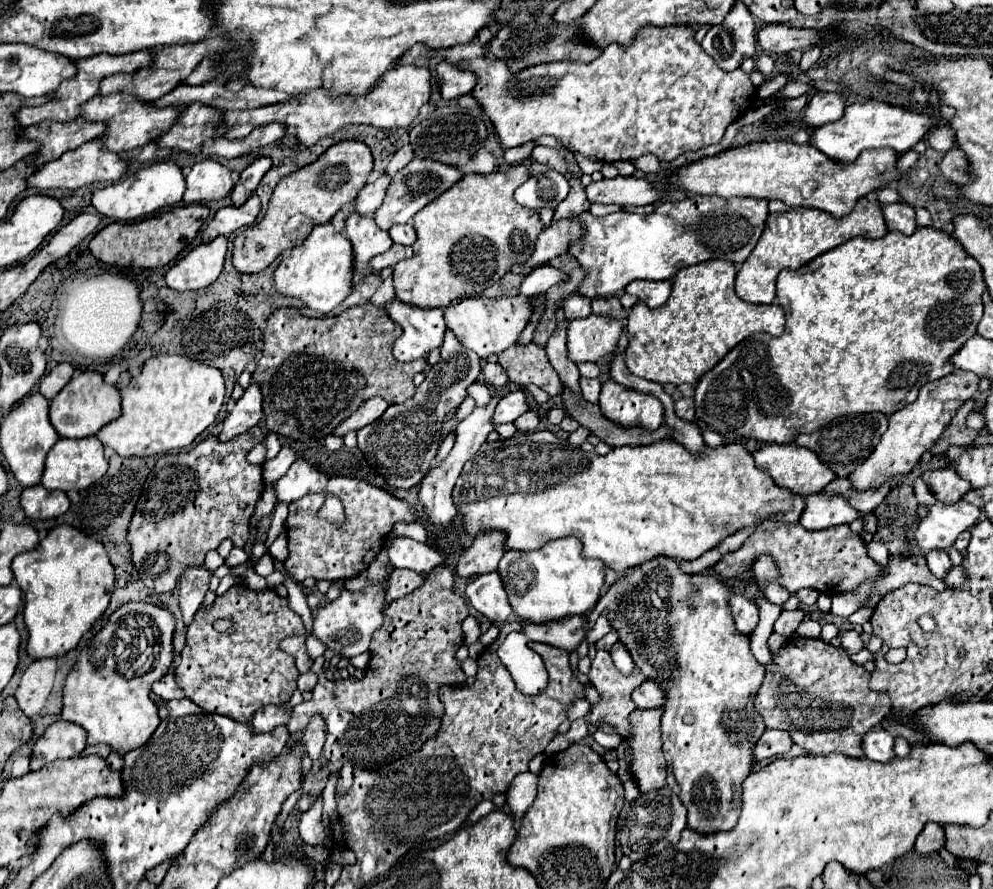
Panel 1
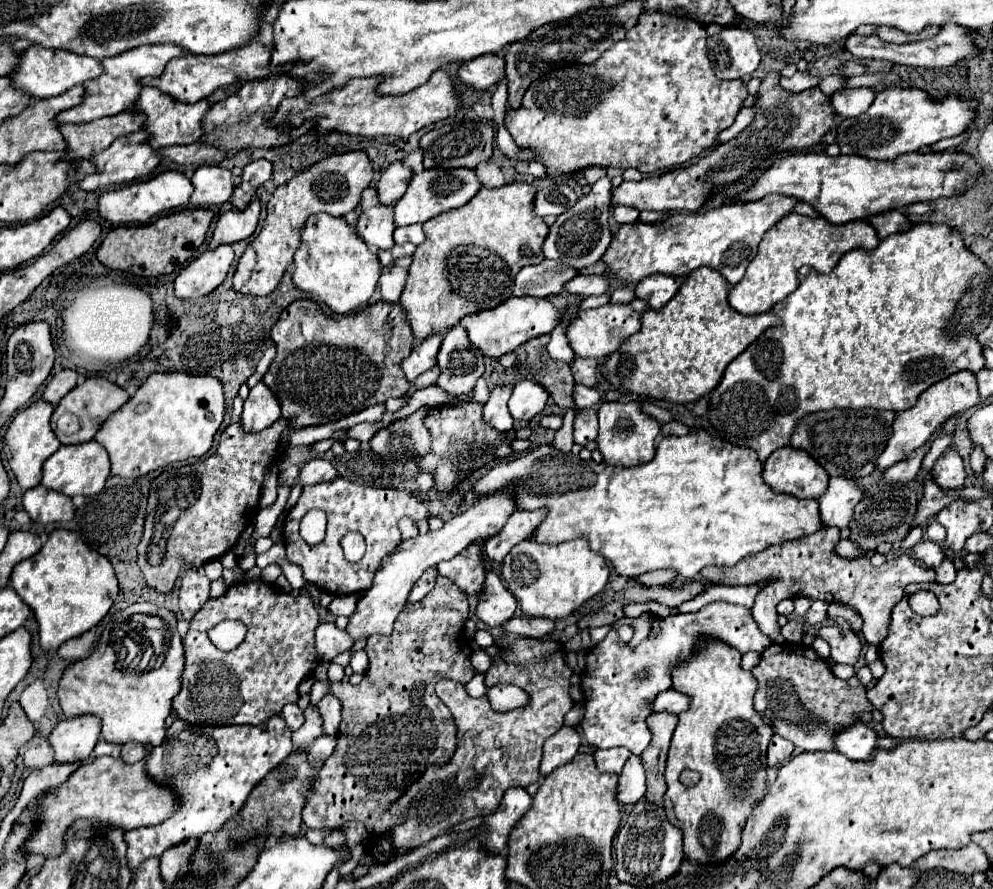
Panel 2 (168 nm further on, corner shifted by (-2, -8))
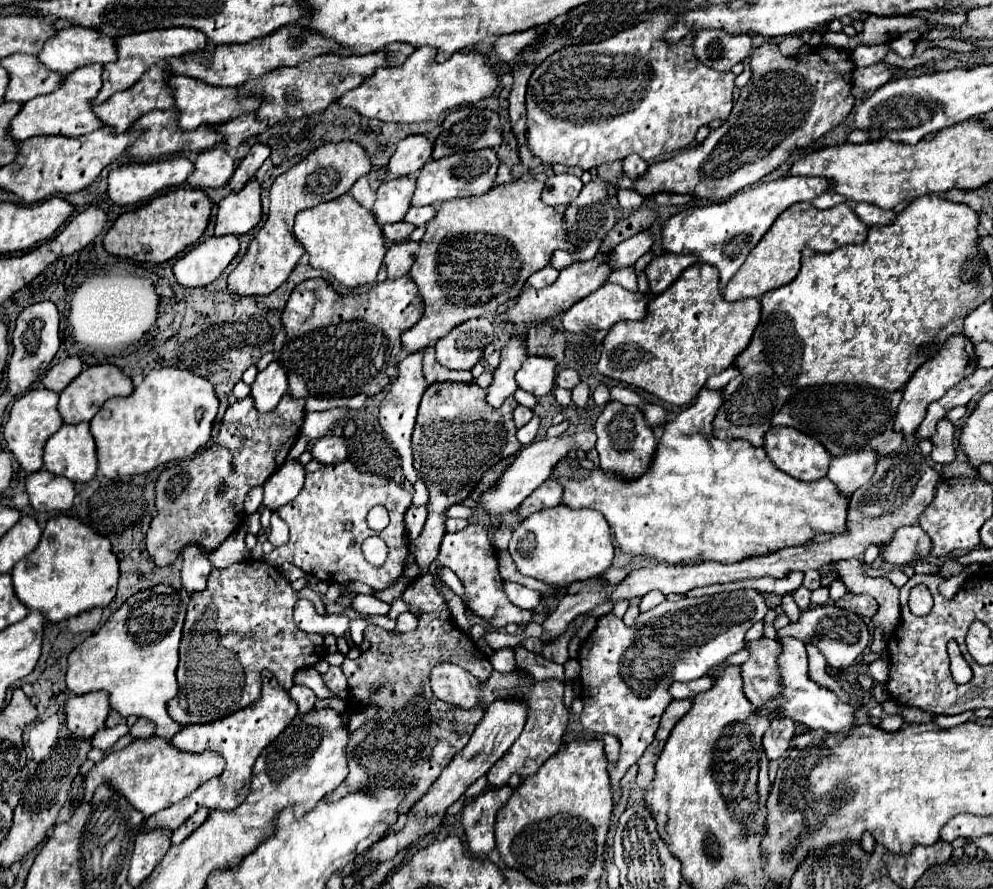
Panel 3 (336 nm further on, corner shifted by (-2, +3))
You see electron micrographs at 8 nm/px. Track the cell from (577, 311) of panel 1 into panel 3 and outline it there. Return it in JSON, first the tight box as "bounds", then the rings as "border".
{"bounds":[607,265,638,292],"border":[[[634,265],[614,271],[610,274],[607,282],[619,284],[631,292],[638,291]]]}

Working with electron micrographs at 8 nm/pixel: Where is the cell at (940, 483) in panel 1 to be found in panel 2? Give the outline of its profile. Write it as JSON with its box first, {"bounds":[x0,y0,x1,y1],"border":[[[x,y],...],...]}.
{"bounds":[931,449,965,489],"border":[[[947,449],[931,469],[935,483],[941,489],[963,489],[965,487],[965,469],[963,461],[955,449]]]}

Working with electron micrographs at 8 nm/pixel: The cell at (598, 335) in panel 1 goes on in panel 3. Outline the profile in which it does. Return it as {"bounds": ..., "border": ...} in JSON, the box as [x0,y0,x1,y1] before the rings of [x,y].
{"bounds":[563,284,651,334],"border":[[[603,284],[599,290],[593,294],[585,296],[583,300],[575,302],[563,316],[563,326],[569,332],[581,334],[581,328],[591,328],[591,330],[609,330],[613,324],[621,320],[643,320],[647,314],[647,302],[649,302],[651,292],[629,292],[619,284]]]}

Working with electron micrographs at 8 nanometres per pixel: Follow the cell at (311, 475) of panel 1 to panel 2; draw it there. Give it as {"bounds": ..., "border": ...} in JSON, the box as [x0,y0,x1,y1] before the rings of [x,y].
{"bounds":[297,459,337,487],"border":[[[311,459],[309,463],[305,463],[301,467],[297,483],[301,487],[305,487],[305,485],[323,483],[323,481],[333,481],[335,477],[337,477],[337,471],[335,471],[335,467],[329,461],[325,461],[325,459]]]}

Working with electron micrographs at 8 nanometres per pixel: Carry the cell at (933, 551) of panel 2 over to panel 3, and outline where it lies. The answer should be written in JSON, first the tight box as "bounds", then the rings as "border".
{"bounds":[883,526,931,568],"border":[[[901,526],[889,542],[885,542],[883,562],[903,568],[911,560],[927,556],[931,550],[931,538],[919,526]]]}

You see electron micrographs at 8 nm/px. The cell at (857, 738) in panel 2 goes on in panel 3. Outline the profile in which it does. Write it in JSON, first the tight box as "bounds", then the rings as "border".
{"bounds":[755,638,855,734],"border":[[[779,638],[781,642],[781,656],[777,658],[777,666],[779,666],[779,676],[781,676],[781,694],[775,696],[775,700],[769,700],[761,710],[755,710],[757,716],[765,716],[765,718],[773,718],[777,716],[785,716],[797,724],[803,724],[807,728],[823,728],[831,734],[839,734],[839,732],[847,732],[849,728],[855,726],[855,718],[853,718],[853,708],[849,704],[843,704],[835,692],[831,692],[825,686],[815,684],[809,678],[807,672],[807,654],[805,654],[805,644],[795,640],[795,638]]]}

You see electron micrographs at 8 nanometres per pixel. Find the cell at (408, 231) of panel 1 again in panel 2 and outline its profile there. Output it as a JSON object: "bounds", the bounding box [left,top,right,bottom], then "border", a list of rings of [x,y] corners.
{"bounds":[393,223,425,245],"border":[[[419,223],[409,225],[409,227],[397,227],[393,233],[393,239],[397,245],[401,243],[413,243],[413,245],[421,245],[425,241],[425,233],[421,229]]]}

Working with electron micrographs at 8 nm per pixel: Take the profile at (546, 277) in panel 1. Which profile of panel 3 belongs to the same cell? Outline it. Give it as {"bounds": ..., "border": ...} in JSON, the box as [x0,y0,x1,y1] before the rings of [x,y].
{"bounds":[611,232,653,270],"border":[[[639,232],[639,234],[627,238],[625,242],[621,242],[615,248],[615,254],[611,258],[613,268],[619,270],[619,268],[635,264],[639,256],[643,256],[645,252],[651,250],[651,246],[653,246],[653,236],[649,232]]]}

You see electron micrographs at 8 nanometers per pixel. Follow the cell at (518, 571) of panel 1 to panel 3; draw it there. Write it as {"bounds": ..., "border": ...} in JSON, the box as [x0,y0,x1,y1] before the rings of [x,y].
{"bounds":[509,504,615,588],"border":[[[565,504],[543,508],[541,512],[527,516],[515,528],[509,542],[509,554],[521,574],[557,588],[567,588],[571,582],[601,576],[611,566],[613,552],[615,548],[611,544],[607,520],[595,510],[569,510]]]}

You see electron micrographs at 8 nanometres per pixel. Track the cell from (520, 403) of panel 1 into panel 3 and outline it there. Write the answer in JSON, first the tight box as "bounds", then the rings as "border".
{"bounds":[515,356,557,398],"border":[[[527,356],[525,364],[519,368],[515,380],[517,386],[525,392],[531,392],[533,396],[541,398],[551,392],[553,380],[555,380],[555,368],[557,360],[549,356]]]}

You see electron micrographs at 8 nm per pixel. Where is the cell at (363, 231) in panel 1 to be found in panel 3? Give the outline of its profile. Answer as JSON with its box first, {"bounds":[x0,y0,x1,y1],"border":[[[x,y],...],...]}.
{"bounds":[373,176,415,226],"border":[[[399,176],[383,182],[377,190],[377,200],[373,206],[377,224],[385,226],[401,222],[405,218],[405,212],[411,208],[409,196],[413,196],[413,188],[415,188],[415,176]]]}

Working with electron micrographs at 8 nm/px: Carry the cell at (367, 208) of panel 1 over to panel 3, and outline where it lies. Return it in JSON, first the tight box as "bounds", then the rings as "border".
{"bounds":[389,134,433,178],"border":[[[415,134],[403,138],[389,160],[389,174],[393,178],[417,174],[425,166],[425,162],[431,160],[431,152],[433,142],[427,136]]]}

